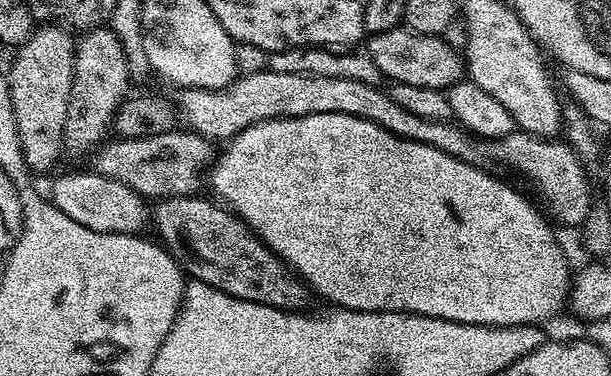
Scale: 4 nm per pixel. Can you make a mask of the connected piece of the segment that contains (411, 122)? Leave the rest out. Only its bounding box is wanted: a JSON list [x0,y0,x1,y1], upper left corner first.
[176,70,591,226]

